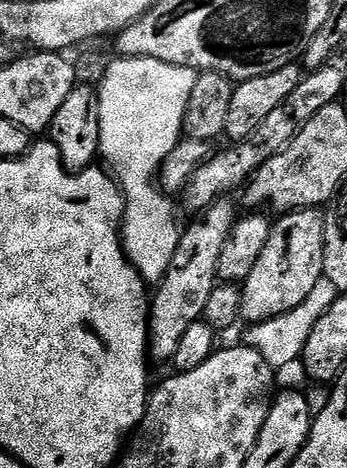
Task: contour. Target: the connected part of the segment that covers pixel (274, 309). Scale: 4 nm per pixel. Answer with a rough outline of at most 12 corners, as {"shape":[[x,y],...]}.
{"shape":[[320,209],[276,219],[241,286],[241,316],[299,308],[325,273]]}

